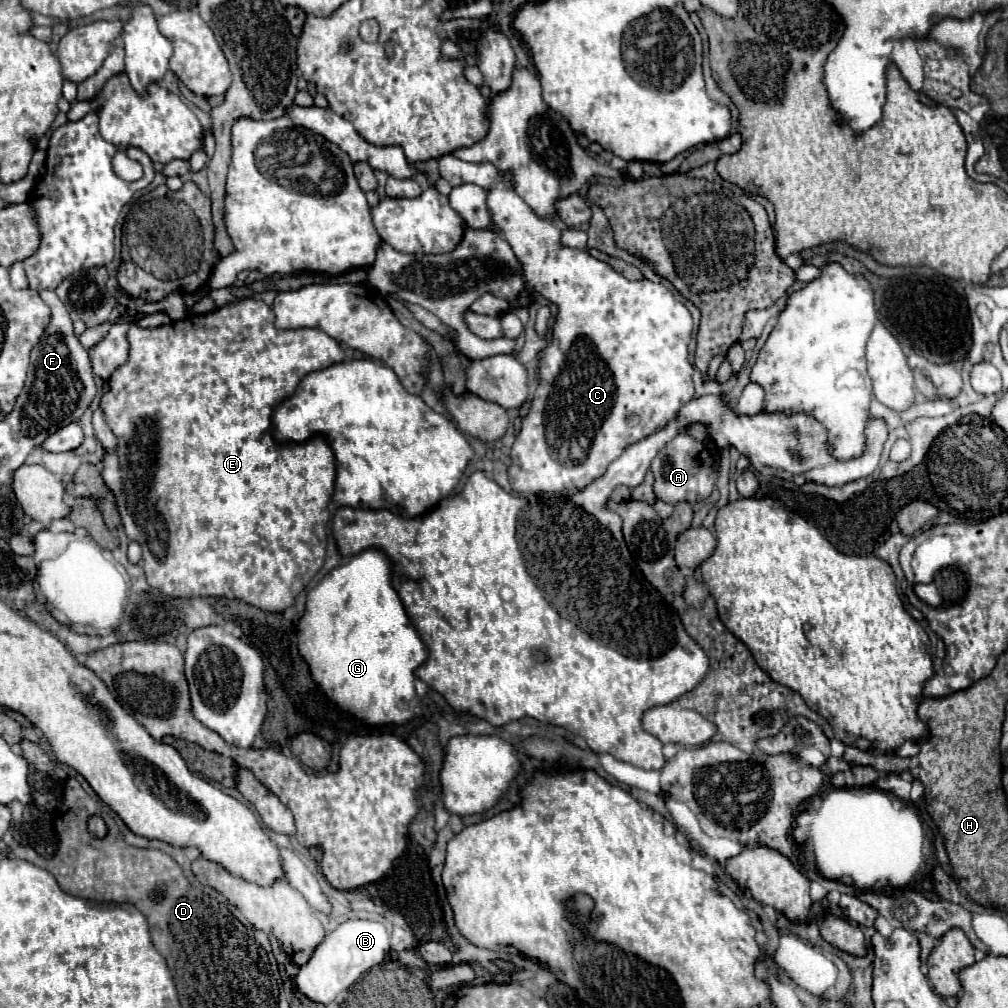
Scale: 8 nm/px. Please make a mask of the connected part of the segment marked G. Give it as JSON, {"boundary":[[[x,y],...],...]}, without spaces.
{"boundary":[[[366,549],[348,563],[332,569],[310,593],[302,619],[298,623],[298,651],[310,667],[310,675],[320,691],[369,727],[384,727],[408,721],[416,707],[414,669],[426,661],[426,647],[410,625],[404,605],[390,585],[390,563],[378,549]]]}

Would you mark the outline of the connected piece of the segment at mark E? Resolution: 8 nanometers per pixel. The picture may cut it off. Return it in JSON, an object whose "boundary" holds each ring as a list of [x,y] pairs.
{"boundary":[[[240,299],[234,303],[226,303],[210,313],[188,315],[180,321],[172,321],[154,329],[130,327],[128,343],[130,357],[122,367],[112,373],[108,381],[108,391],[102,395],[100,401],[106,423],[118,439],[118,447],[114,451],[104,451],[102,479],[106,487],[114,493],[128,539],[140,543],[142,547],[142,569],[146,573],[148,585],[172,597],[228,597],[242,599],[244,603],[254,605],[262,611],[284,613],[288,607],[294,605],[296,595],[310,583],[310,579],[320,571],[324,563],[328,537],[326,531],[330,521],[328,505],[334,493],[336,463],[334,453],[322,435],[314,435],[304,443],[276,443],[276,439],[272,437],[272,413],[282,401],[286,401],[294,393],[296,385],[304,375],[342,363],[342,347],[320,329],[276,329],[272,309],[260,299]]]}

